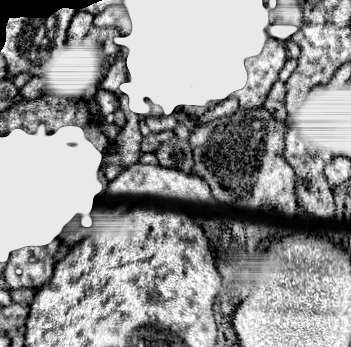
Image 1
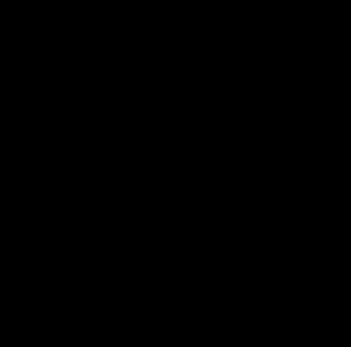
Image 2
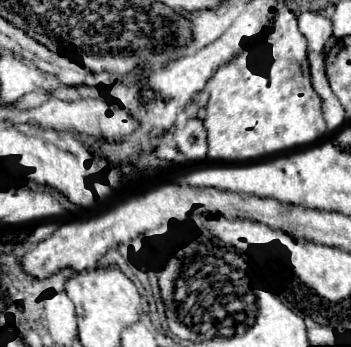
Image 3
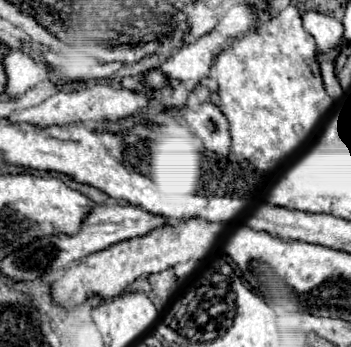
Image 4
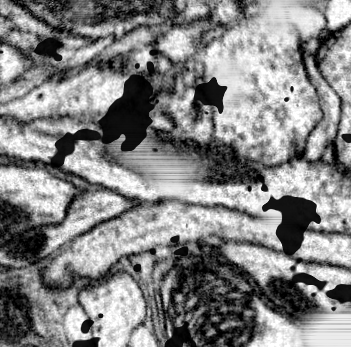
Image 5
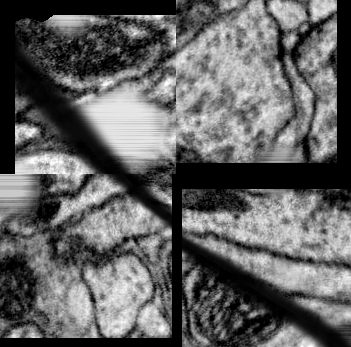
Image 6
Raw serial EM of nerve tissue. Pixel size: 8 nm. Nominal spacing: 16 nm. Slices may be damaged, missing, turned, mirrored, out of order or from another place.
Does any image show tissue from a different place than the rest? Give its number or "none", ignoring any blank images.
1

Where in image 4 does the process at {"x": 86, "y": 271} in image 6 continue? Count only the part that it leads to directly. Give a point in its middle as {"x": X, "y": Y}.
{"x": 129, "y": 322}

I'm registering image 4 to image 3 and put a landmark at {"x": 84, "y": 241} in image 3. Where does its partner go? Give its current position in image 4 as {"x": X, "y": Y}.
{"x": 113, "y": 271}

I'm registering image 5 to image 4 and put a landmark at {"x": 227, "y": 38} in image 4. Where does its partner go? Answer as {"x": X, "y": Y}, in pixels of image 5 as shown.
{"x": 218, "y": 28}

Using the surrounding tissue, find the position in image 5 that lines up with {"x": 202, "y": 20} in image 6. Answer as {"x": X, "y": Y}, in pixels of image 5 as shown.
{"x": 227, "y": 21}

